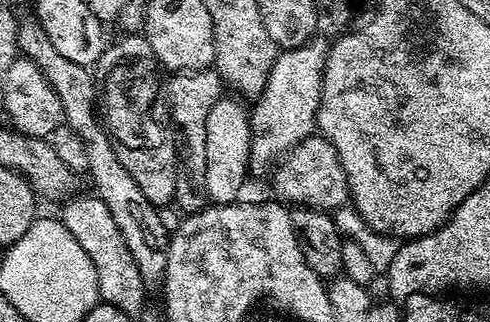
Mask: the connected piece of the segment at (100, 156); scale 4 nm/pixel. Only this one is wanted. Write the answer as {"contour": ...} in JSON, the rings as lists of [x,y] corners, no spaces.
{"contour":[[[22,16],[18,20],[17,48],[20,56],[26,57],[43,71],[43,75],[59,95],[64,124],[69,125],[83,139],[83,147],[87,147],[87,177],[88,180],[93,180],[92,192],[103,203],[107,203],[107,211],[111,211],[111,219],[115,219],[115,224],[123,235],[123,243],[127,243],[127,251],[131,251],[131,259],[135,259],[135,267],[139,267],[139,279],[143,279],[146,290],[153,291],[165,279],[171,229],[170,226],[165,226],[164,219],[157,214],[160,213],[158,206],[151,204],[147,195],[139,191],[139,186],[135,184],[135,179],[131,179],[127,167],[119,163],[119,155],[115,155],[111,139],[107,139],[101,128],[97,116],[97,83],[94,74],[86,66],[71,62],[55,49],[37,16]]]}

